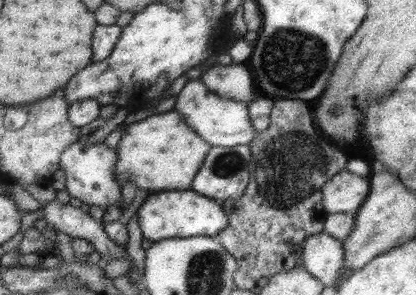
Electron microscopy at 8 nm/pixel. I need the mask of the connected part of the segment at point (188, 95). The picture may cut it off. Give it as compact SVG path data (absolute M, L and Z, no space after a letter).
M188 80L176 95L176 111L193 127L197 134L211 146L232 147L249 144L256 137L256 130L249 118L248 106L244 102L222 97L209 90L200 80Z

